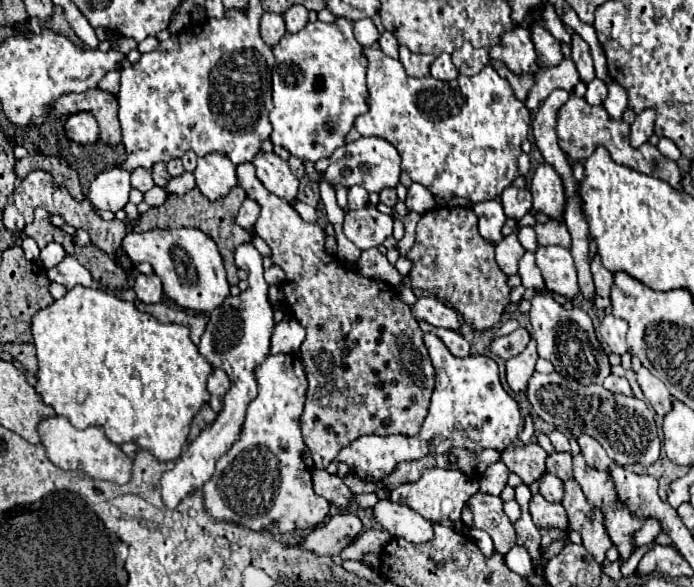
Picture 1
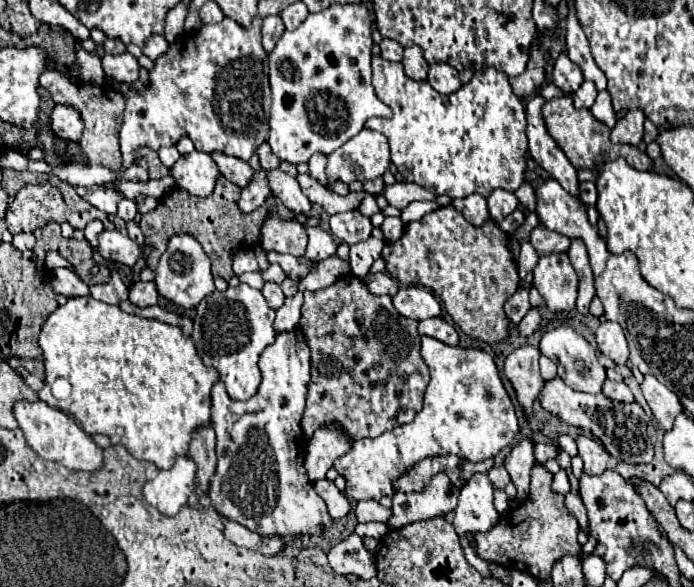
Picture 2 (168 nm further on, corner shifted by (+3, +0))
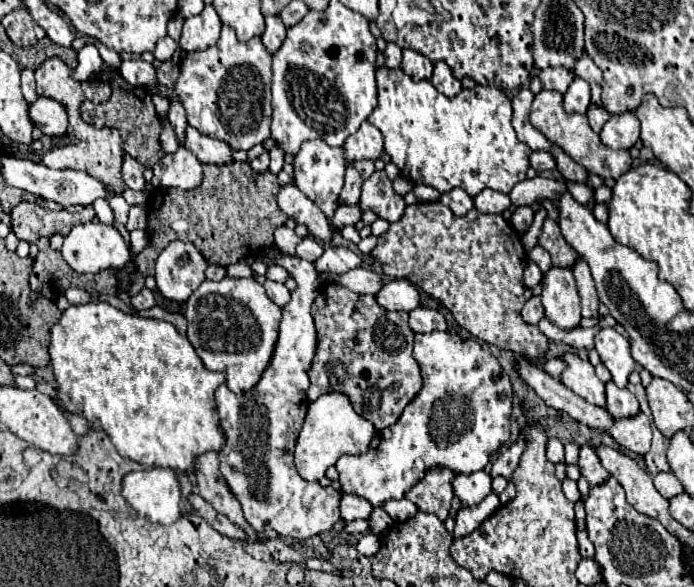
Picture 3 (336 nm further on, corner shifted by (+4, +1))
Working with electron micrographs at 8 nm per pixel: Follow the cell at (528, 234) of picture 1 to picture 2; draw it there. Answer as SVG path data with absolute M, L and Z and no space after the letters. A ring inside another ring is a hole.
M525 241L525 243L520 244L520 253L519 259L517 259L517 265L519 265L521 281L525 279L525 275L527 275L527 273L533 271L537 265L537 259L539 259L539 255L537 251L533 249L533 245L531 245L529 241Z

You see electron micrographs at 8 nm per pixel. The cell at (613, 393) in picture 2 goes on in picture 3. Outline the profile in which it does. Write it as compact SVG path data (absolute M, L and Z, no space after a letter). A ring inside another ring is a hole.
M612 380L606 382L606 410L618 418L626 418L640 412L636 396L628 388L618 388Z

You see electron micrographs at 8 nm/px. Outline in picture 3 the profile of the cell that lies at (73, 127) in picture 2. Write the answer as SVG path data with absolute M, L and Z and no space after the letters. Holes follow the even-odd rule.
M38 98L30 104L30 118L46 136L64 136L68 132L68 114L52 98Z

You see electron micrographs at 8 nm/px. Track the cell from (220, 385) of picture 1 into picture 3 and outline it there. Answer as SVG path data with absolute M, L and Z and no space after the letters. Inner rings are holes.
M264 248L262 256L286 268L288 274L296 280L296 290L292 292L292 300L282 308L280 334L272 360L260 382L248 390L254 392L254 398L248 392L244 392L240 398L224 384L216 390L220 428L226 434L226 444L220 450L220 472L230 492L240 502L246 522L256 532L270 526L280 536L302 540L330 530L340 520L342 498L340 492L330 486L322 488L318 482L304 480L294 468L294 446L309 406L308 370L316 350L316 330L310 316L310 306L320 290L320 282L312 262L290 254L276 256L274 248ZM276 386L280 386L280 390L274 390Z

